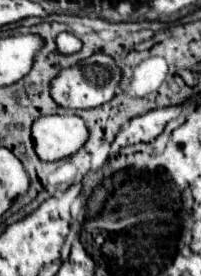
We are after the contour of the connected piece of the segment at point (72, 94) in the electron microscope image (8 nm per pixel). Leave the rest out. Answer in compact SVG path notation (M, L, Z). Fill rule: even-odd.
M96 53L84 63L78 63L76 67L70 67L68 71L60 71L60 75L52 81L52 97L58 105L68 109L94 109L104 103L108 103L122 81L122 69L116 65L116 61L110 55Z

